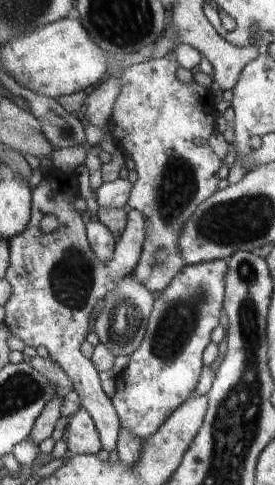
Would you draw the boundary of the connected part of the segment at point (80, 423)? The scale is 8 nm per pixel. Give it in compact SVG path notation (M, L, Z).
M81 407L77 408L75 414L68 416L63 440L66 444L66 457L77 454L97 454L101 449L95 425Z

